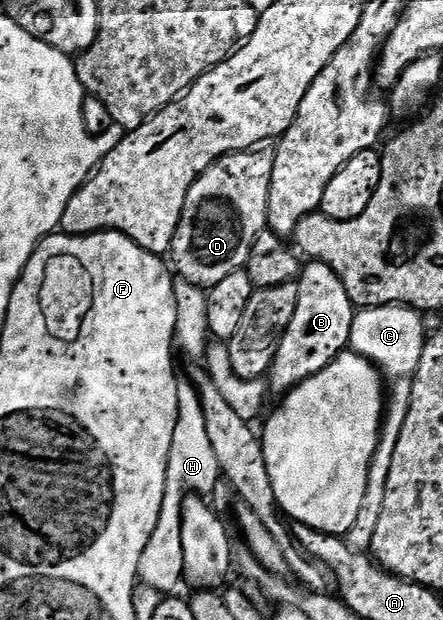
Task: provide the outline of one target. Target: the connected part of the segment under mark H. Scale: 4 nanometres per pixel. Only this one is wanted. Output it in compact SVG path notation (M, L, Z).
M177 378L178 385L178 421L174 424L174 437L170 440L170 457L166 469L166 493L162 497L162 513L158 513L158 525L154 533L150 533L150 542L146 549L142 549L142 561L140 562L139 582L146 587L156 587L162 593L172 593L176 586L181 586L184 578L184 566L182 565L182 505L190 493L201 497L211 496L211 491L216 486L221 486L222 476L218 457L206 434L206 417L202 414L202 403L193 386L191 378Z

